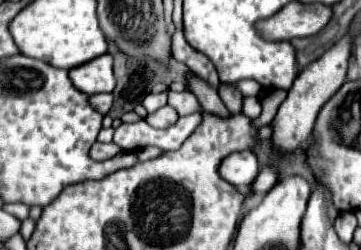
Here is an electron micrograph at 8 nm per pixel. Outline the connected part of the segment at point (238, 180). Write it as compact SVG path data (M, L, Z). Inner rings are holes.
M252 151L228 155L220 165L220 175L238 189L248 189L260 173L258 157Z

